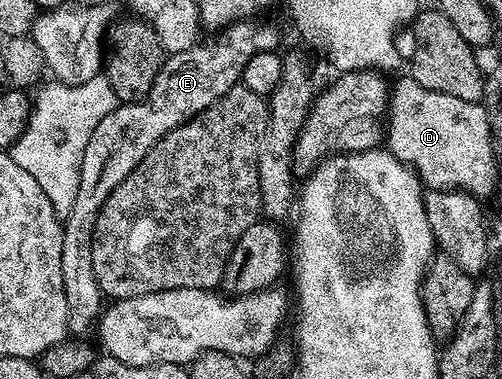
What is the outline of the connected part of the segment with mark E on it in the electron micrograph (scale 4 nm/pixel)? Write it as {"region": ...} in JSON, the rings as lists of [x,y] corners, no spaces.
{"region":[[[266,17],[242,19],[221,28],[215,35],[218,36],[211,43],[202,41],[192,49],[184,49],[184,53],[169,56],[149,93],[135,103],[119,103],[89,138],[80,165],[76,201],[62,225],[60,273],[64,281],[66,330],[71,336],[86,337],[89,331],[91,334],[104,310],[104,296],[96,281],[96,273],[92,273],[92,237],[104,201],[108,201],[116,185],[120,185],[120,181],[144,161],[148,149],[152,149],[156,141],[208,109],[208,105],[220,101],[228,89],[239,86],[248,61],[252,61],[256,53],[278,51],[278,42],[282,39],[277,25],[269,23]]]}

